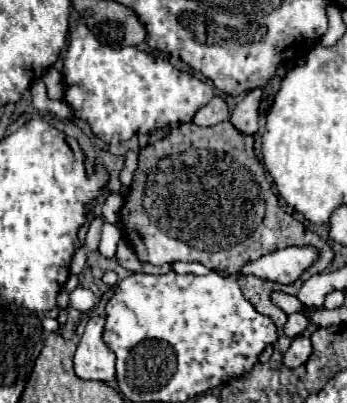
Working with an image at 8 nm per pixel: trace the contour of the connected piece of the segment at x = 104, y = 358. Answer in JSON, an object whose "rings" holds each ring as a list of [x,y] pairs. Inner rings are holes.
{"rings":[[[93,316],[75,352],[75,374],[83,380],[109,382],[115,378],[115,354],[103,342],[105,318]]]}

